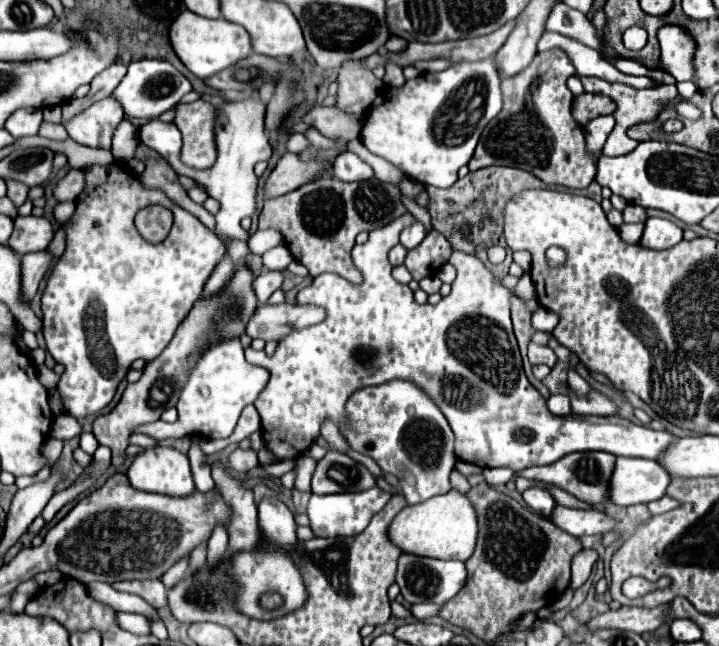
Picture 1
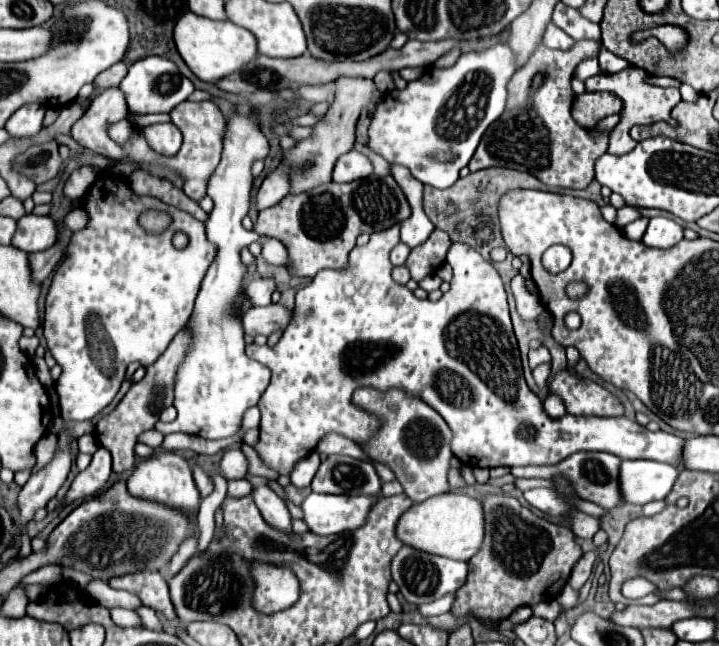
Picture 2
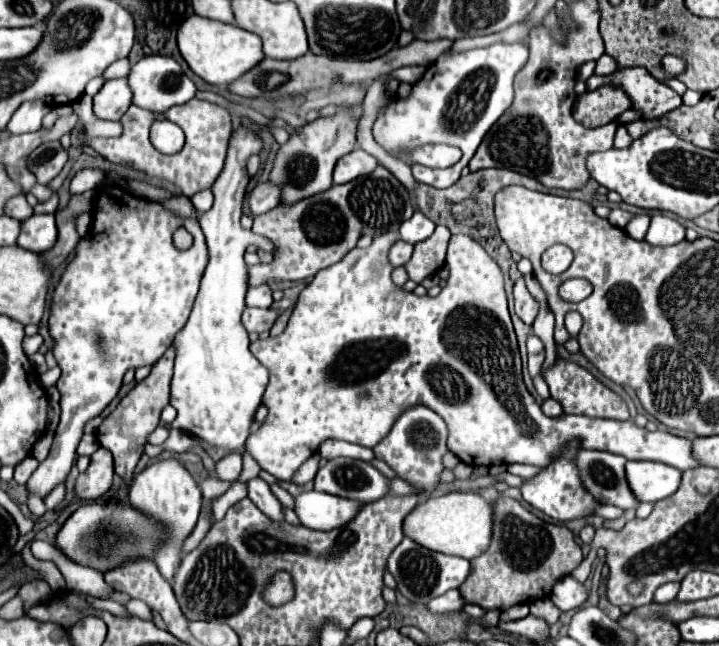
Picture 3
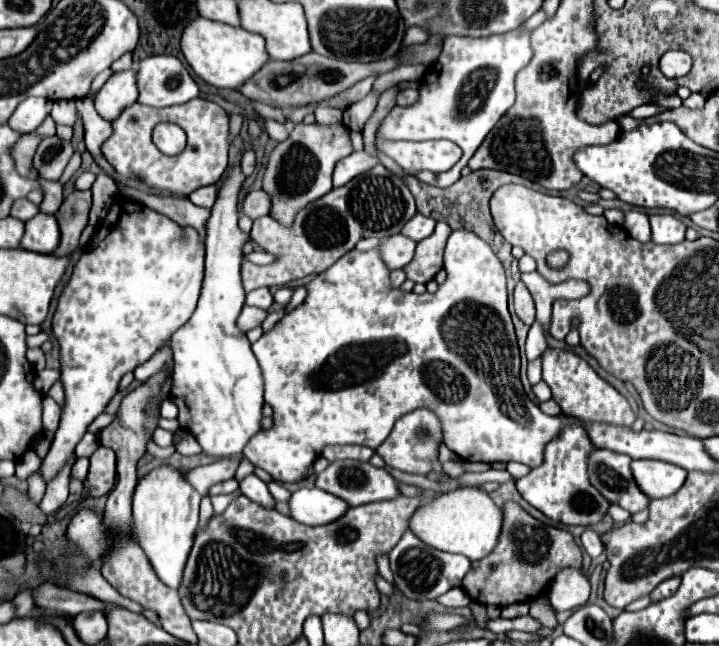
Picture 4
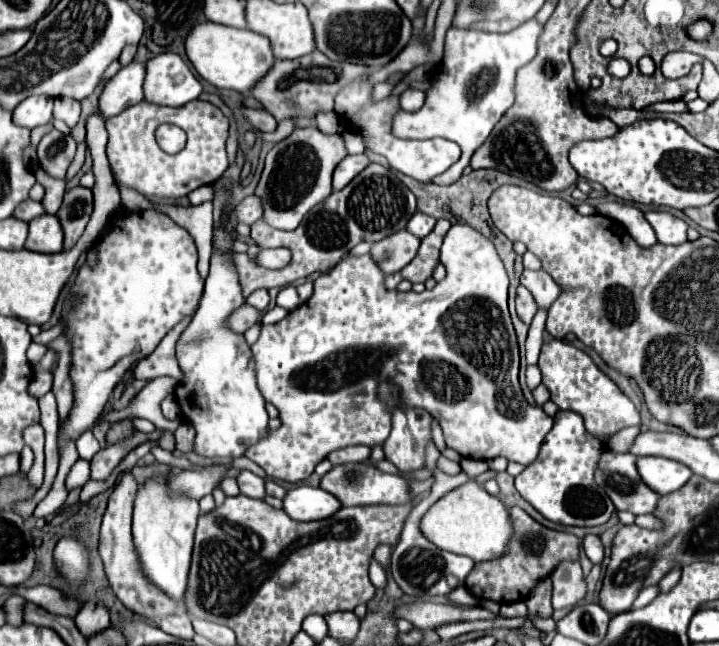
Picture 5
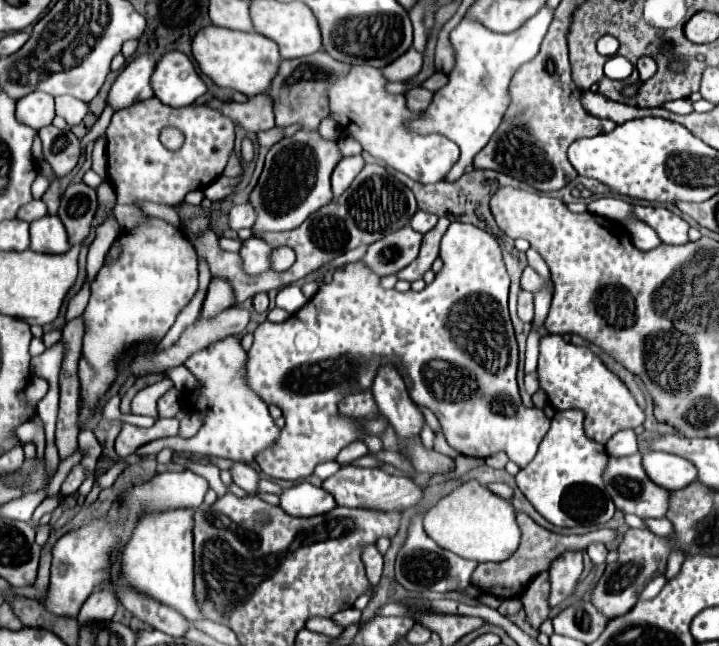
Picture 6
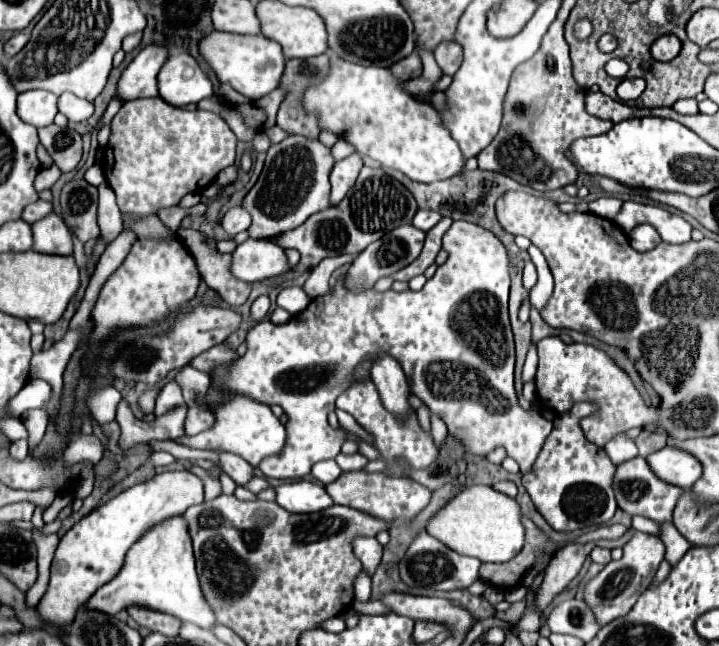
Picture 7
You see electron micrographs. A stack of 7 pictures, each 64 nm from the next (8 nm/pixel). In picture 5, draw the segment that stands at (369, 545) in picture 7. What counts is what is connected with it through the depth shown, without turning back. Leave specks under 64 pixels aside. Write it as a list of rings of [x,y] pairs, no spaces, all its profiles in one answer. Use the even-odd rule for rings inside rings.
[[[372,560],[372,564],[370,564],[370,580],[378,590],[382,590],[386,586],[386,572],[382,570],[382,566],[376,560]]]

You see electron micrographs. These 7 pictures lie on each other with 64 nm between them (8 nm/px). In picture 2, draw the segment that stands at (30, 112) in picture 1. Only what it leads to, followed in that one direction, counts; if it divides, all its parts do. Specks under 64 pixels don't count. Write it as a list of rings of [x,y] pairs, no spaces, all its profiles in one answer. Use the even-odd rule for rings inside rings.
[[[26,104],[22,108],[18,108],[8,124],[6,130],[10,132],[10,136],[14,138],[26,138],[26,136],[36,136],[42,130],[42,118],[44,118],[46,108],[40,104]]]

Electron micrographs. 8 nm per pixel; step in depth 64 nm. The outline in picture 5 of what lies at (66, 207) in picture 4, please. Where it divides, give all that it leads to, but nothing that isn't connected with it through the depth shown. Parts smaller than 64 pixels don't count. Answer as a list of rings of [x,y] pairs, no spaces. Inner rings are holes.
[[[76,186],[64,194],[64,202],[56,218],[64,230],[64,250],[70,250],[82,236],[92,214],[92,190]]]

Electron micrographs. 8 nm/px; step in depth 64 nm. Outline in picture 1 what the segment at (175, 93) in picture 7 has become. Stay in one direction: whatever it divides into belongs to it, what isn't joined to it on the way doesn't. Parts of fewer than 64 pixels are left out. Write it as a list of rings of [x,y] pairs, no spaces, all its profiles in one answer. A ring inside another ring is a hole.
[[[140,60],[140,62],[132,62],[128,66],[128,74],[116,86],[116,90],[112,92],[112,98],[122,106],[126,118],[158,118],[162,112],[174,108],[180,102],[180,98],[184,94],[188,94],[190,90],[192,90],[190,82],[170,62],[166,62],[166,60]]]

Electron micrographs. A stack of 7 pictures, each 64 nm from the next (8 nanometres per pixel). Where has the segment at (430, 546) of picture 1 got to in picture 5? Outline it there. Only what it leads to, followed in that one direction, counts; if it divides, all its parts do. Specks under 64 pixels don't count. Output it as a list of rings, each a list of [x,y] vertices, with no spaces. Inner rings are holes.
[[[462,458],[460,465],[462,470],[470,476],[470,482],[448,492],[436,504],[432,504],[430,510],[420,520],[420,532],[424,532],[424,536],[432,544],[436,544],[440,550],[464,554],[472,558],[474,562],[500,558],[506,552],[506,546],[512,538],[508,508],[496,496],[490,496],[482,484],[474,482],[474,478],[480,475],[480,465],[483,465],[481,466],[483,469],[486,465],[488,469],[487,462]]]

